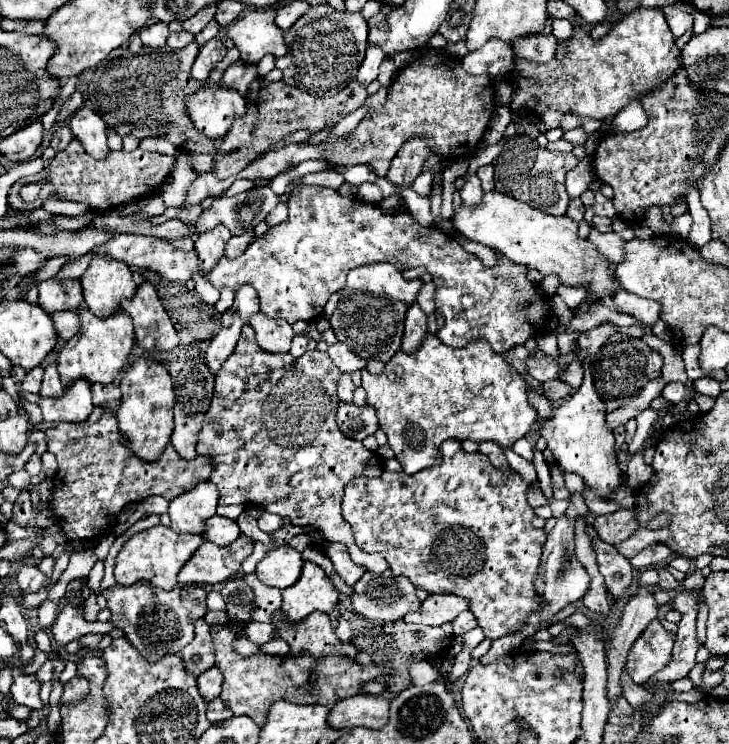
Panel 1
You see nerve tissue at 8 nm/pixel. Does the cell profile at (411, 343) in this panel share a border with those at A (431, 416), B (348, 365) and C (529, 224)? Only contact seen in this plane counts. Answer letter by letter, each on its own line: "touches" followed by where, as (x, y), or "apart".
A: touches (417, 347)
B: apart
C: apart

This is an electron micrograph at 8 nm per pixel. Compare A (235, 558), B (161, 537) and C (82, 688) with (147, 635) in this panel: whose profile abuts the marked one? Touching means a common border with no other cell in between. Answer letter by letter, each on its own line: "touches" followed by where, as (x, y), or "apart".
A: touches (189, 584)
B: touches (150, 583)
C: apart

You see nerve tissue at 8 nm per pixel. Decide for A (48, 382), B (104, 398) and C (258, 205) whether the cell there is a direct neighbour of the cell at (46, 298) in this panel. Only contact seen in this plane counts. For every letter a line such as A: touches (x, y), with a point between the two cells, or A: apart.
A: apart
B: apart
C: apart

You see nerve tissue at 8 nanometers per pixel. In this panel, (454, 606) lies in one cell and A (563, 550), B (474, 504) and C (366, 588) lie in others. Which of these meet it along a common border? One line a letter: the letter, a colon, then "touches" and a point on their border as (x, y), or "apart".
A: apart
B: touches (453, 594)
C: touches (411, 611)

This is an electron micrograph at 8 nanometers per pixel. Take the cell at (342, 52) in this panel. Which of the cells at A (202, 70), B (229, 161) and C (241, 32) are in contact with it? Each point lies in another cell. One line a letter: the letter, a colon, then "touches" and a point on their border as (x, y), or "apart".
A: apart
B: touches (314, 94)
C: touches (284, 45)

